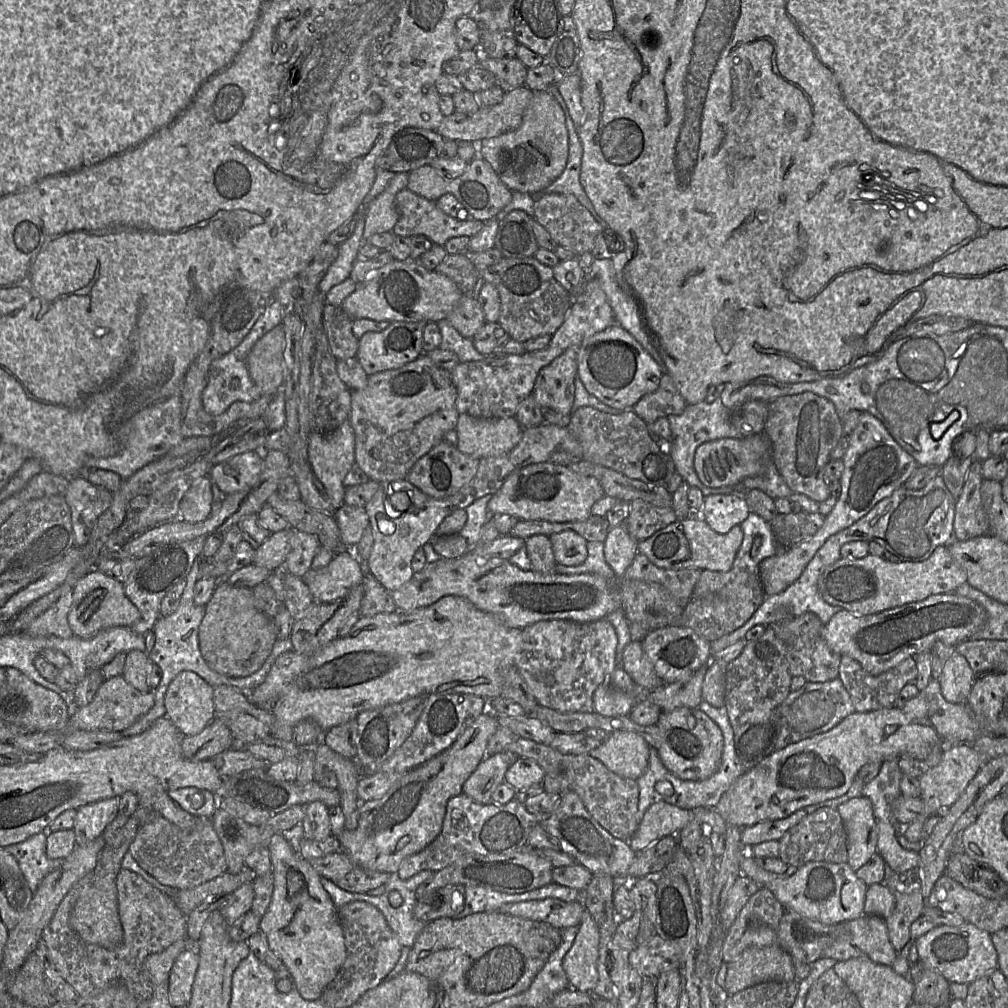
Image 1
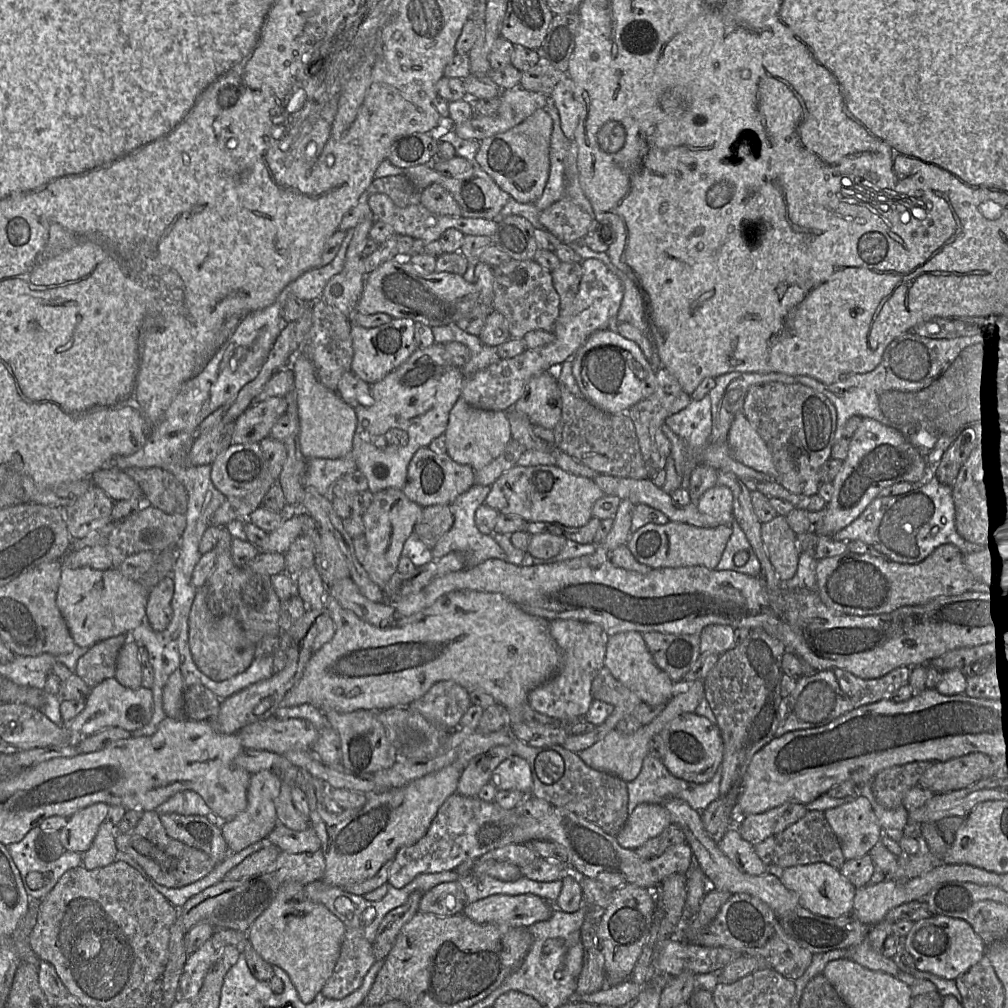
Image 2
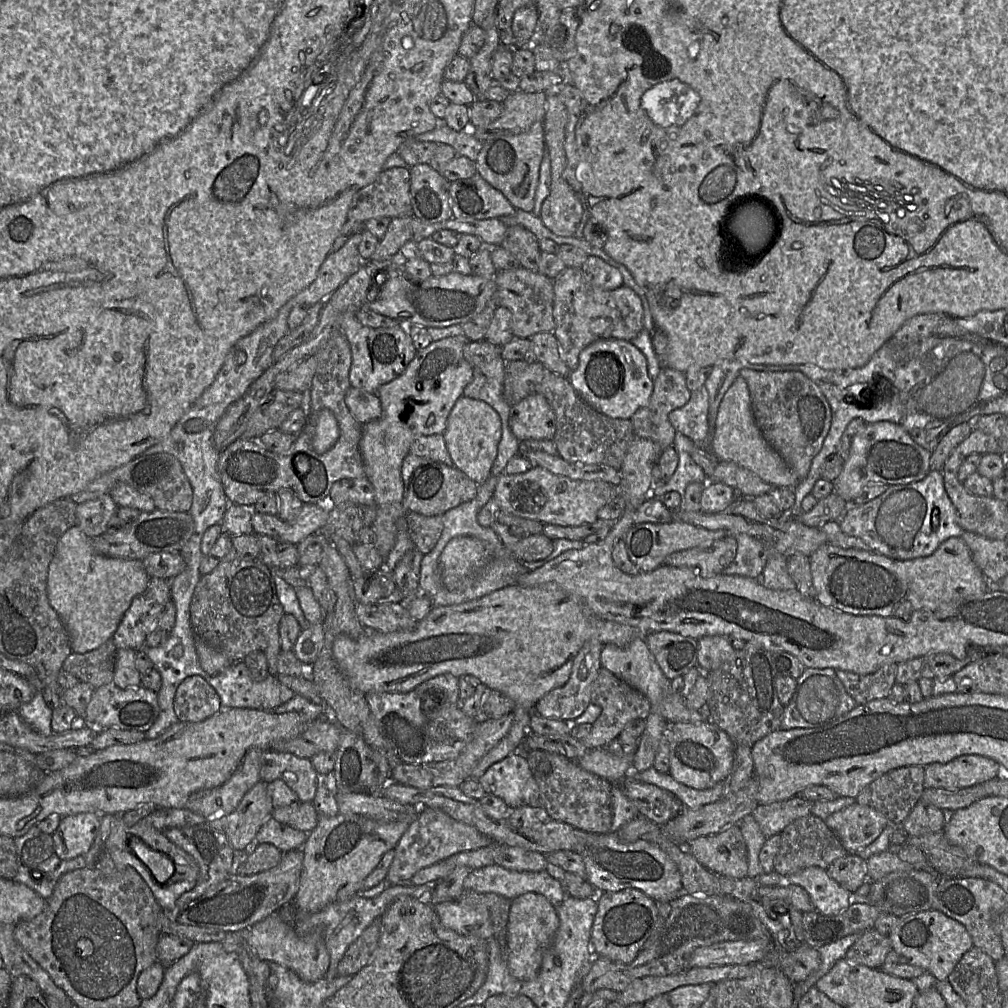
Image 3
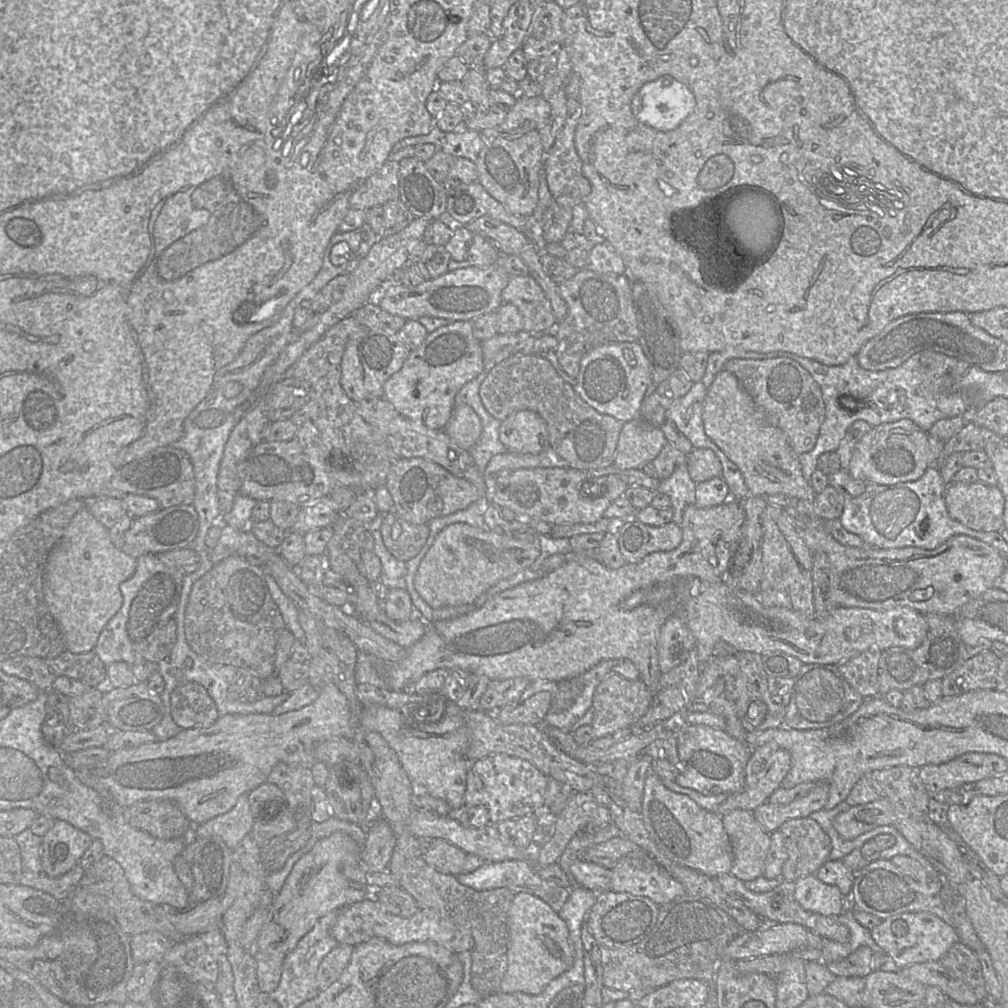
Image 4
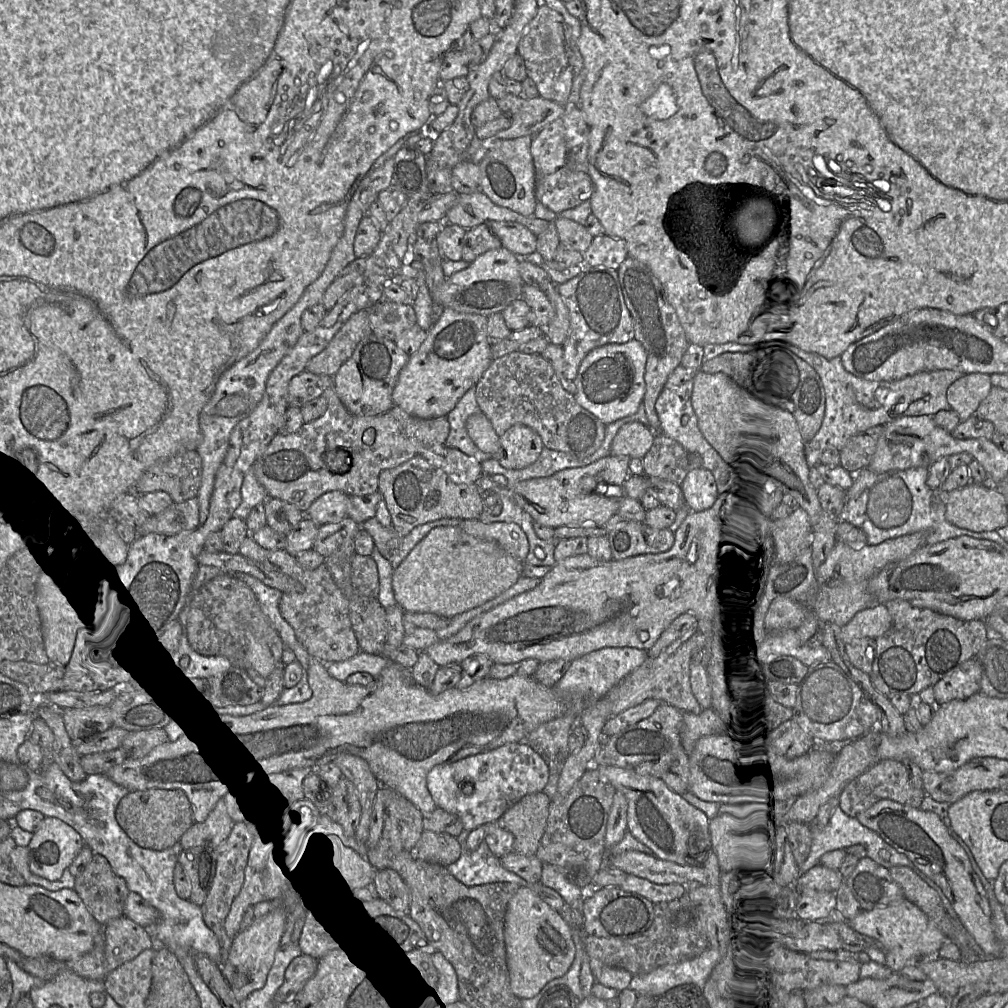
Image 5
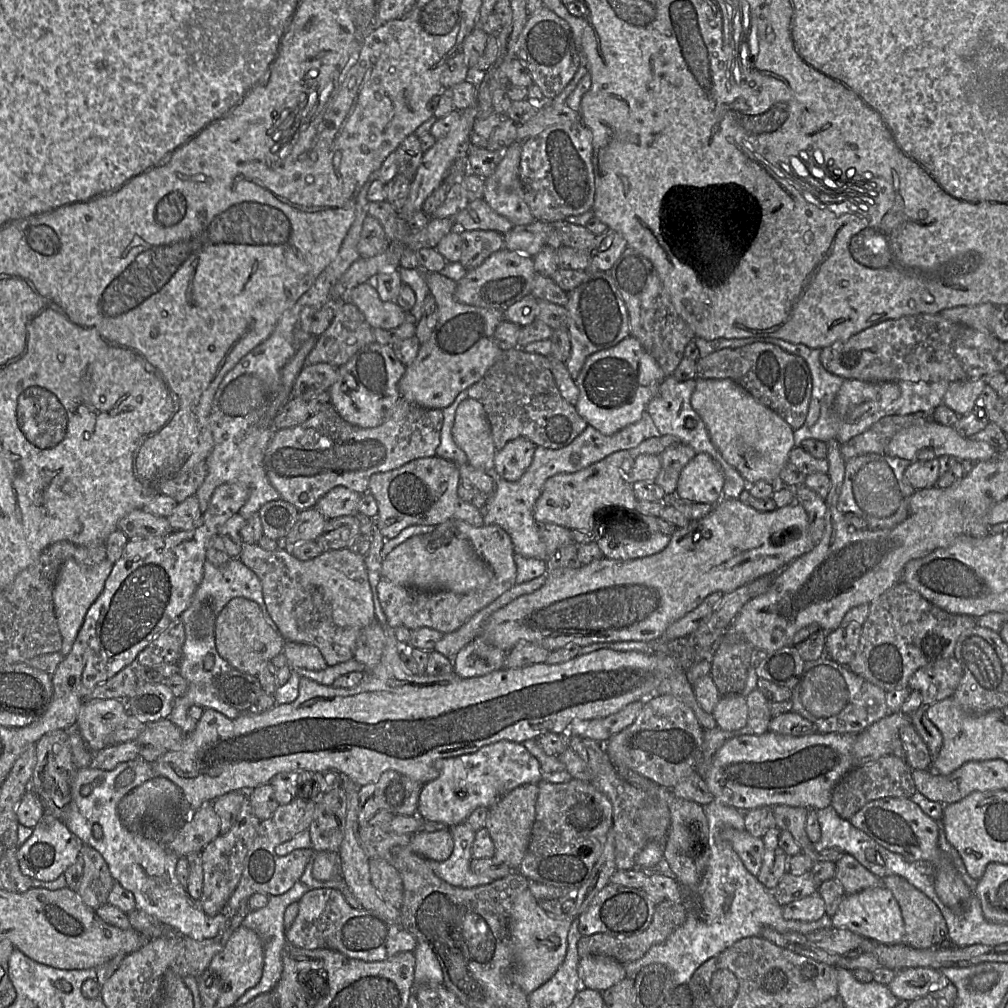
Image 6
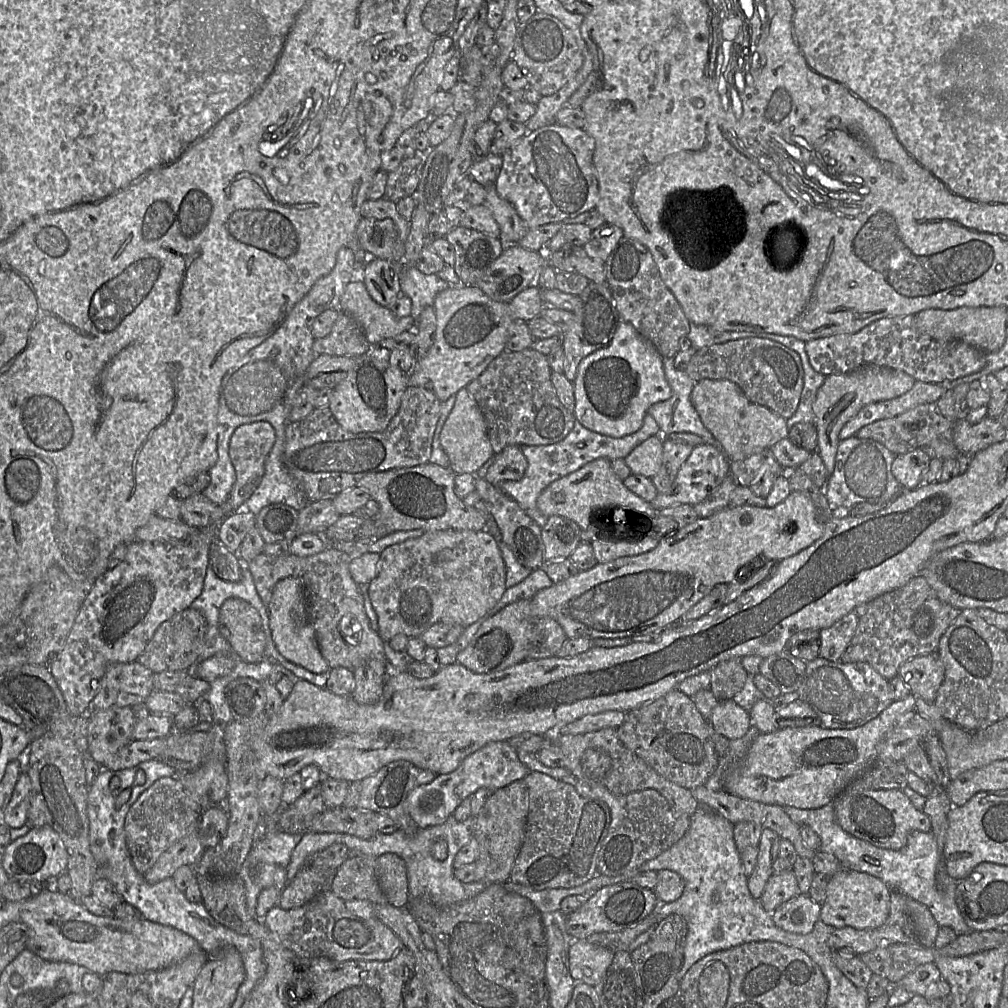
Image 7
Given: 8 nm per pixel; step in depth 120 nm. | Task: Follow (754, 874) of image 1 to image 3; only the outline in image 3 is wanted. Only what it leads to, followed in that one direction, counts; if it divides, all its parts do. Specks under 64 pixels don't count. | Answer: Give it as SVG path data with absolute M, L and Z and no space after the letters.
M817 866L791 874L785 881L801 886L809 895L816 911L836 915L854 900L853 894L832 879L826 869Z

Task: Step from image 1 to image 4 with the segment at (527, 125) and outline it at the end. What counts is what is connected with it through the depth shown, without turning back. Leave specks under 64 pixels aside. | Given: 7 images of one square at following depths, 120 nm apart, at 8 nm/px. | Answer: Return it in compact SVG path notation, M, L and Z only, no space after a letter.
M538 130L515 138L497 138L493 142L486 142L475 161L478 182L512 214L530 216L538 203L539 177L544 157Z

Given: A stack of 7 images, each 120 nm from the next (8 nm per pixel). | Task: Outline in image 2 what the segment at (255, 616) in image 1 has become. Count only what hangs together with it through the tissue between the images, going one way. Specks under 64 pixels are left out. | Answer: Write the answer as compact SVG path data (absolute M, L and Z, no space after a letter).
M206 585L198 588L189 616L189 646L199 670L214 681L224 681L244 672L255 659L256 645L250 641L240 624L231 616L217 618L210 612L207 603Z

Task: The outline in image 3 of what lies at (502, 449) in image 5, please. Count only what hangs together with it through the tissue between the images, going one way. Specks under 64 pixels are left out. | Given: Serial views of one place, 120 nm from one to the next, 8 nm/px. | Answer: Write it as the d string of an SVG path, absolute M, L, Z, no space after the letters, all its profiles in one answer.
M542 394L526 396L511 406L509 427L519 441L553 440L556 417Z

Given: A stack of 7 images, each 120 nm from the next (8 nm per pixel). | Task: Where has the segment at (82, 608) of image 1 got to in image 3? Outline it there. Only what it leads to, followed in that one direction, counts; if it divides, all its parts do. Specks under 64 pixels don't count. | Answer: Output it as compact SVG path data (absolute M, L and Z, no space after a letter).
M78 525L58 540L47 575L47 596L70 638L72 652L86 653L112 638L132 600L148 587L150 577L142 560L97 553Z

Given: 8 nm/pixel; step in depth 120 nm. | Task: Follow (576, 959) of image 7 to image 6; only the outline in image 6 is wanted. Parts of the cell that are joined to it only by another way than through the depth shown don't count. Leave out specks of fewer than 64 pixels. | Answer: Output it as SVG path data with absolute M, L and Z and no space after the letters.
M603 955L580 958L577 972L583 987L599 992L626 978L624 965L612 957Z

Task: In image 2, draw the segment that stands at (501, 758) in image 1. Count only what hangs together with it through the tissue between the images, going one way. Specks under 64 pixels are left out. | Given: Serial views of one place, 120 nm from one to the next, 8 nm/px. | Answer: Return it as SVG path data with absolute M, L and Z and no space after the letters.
M499 745L473 758L462 772L457 793L467 797L478 797L481 788L490 783L492 772L497 766L513 755L510 747Z

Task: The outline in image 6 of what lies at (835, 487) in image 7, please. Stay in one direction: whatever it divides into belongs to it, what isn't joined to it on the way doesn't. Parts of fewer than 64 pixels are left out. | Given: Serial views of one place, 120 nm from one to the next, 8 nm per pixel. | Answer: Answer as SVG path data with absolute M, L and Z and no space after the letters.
M875 453L845 461L845 475L837 508L843 514L853 513L865 519L867 529L890 529L899 525L908 517L910 498L916 491L904 479L904 472L911 462Z

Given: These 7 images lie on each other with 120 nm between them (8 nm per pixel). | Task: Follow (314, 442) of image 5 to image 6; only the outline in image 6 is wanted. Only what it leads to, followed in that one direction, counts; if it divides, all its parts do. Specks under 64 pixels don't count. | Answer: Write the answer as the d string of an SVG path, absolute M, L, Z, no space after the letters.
M400 397L386 420L374 428L360 428L346 422L329 402L305 422L292 428L276 430L265 451L264 468L281 499L302 511L315 506L331 489L343 486L361 495L368 493L370 477L401 467L420 458L436 456L441 440L443 414L440 409L426 409Z

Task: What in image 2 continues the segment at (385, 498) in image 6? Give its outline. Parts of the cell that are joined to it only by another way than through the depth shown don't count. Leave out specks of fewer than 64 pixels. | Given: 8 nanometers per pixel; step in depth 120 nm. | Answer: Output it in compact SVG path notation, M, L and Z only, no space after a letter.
M428 447L419 448L413 455L403 491L406 497L423 508L450 505L475 484L475 470L455 462L447 453L436 453Z

